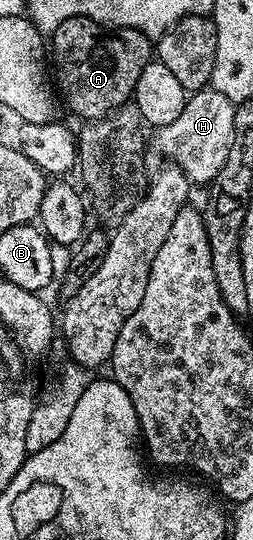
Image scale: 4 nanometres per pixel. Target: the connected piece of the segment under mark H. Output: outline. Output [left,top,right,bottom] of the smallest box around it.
[156,89,235,184]

